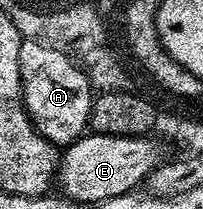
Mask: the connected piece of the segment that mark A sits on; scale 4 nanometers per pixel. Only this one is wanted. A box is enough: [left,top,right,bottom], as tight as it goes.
[19,40,93,148]

